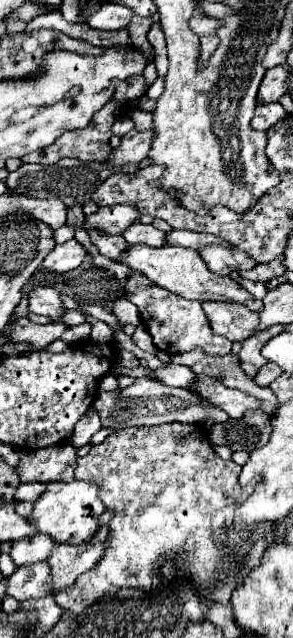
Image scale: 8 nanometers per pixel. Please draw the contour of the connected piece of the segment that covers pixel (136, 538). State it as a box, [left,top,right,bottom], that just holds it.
[54,423,275,615]

